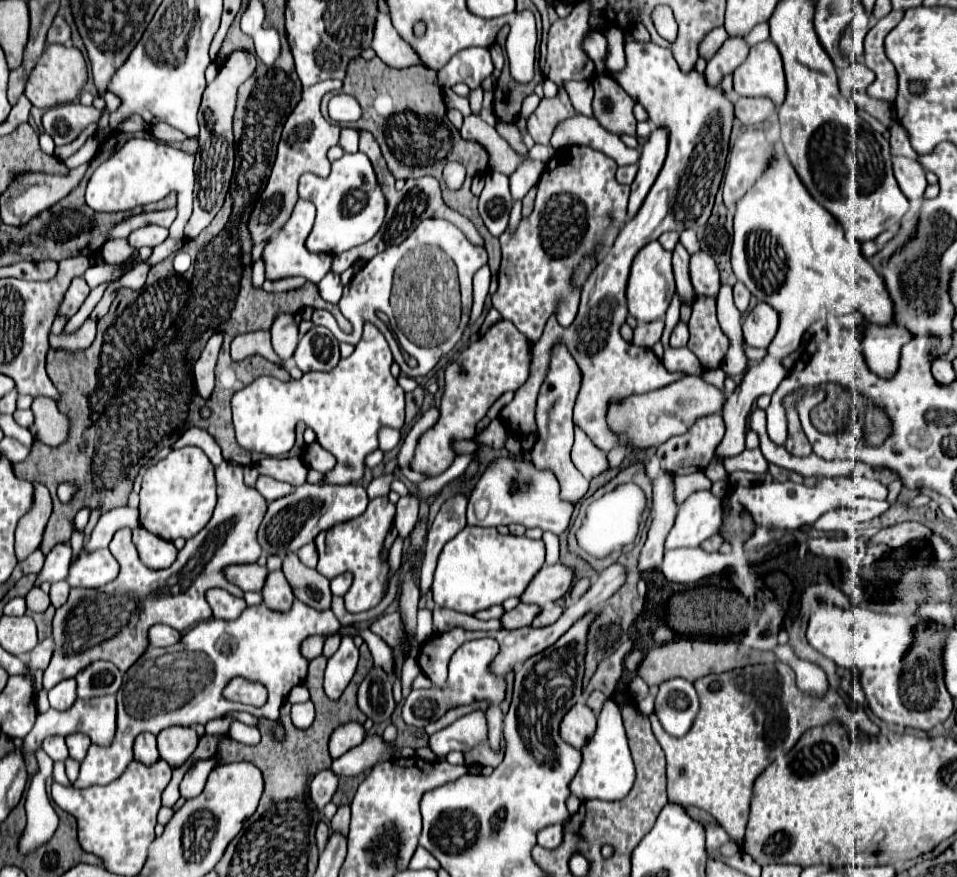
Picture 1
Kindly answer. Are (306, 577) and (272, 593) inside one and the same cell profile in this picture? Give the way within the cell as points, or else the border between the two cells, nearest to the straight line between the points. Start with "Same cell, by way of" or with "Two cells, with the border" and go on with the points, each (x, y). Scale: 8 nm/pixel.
Two cells, with the border (282, 570), (284, 577), (287, 579), (287, 582), (289, 582), (289, 584), (291, 585), (291, 590), (293, 590), (293, 594), (295, 595), (296, 599)

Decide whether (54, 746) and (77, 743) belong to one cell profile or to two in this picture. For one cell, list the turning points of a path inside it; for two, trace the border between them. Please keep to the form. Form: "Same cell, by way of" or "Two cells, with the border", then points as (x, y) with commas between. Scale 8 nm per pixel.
Two cells, with the border (65, 737), (69, 757)

